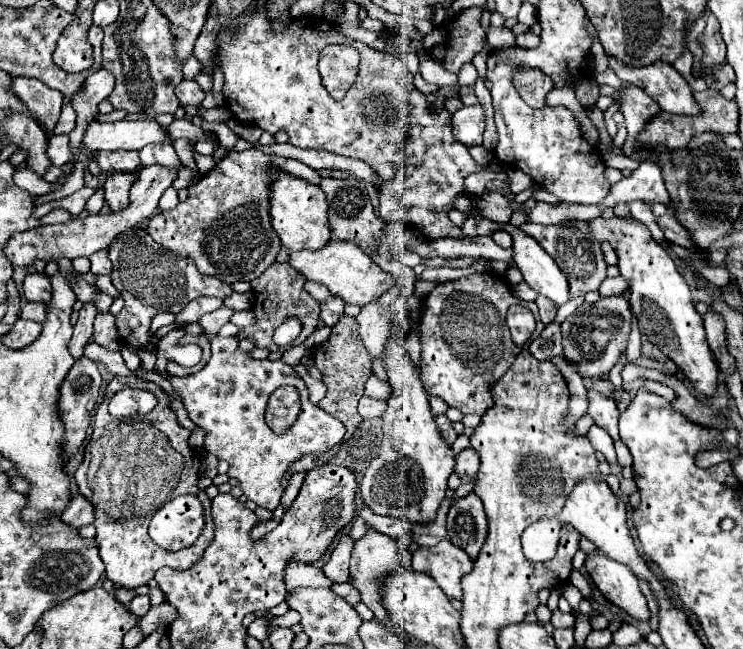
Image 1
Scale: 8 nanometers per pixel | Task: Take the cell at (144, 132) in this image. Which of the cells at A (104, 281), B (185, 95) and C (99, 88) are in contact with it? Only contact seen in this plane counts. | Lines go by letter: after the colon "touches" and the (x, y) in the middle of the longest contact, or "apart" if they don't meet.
A: apart
B: apart
C: touches (84, 132)

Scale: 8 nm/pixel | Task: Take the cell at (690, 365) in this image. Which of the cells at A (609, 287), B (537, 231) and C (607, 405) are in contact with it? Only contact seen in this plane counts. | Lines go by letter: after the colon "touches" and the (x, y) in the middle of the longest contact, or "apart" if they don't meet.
A: touches (626, 282)
B: touches (591, 234)
C: apart

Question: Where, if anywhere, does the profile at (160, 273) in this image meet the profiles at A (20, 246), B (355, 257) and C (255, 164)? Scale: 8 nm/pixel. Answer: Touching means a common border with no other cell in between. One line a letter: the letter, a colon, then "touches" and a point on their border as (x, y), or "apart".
A: touches (123, 232)
B: apart
C: touches (184, 257)

